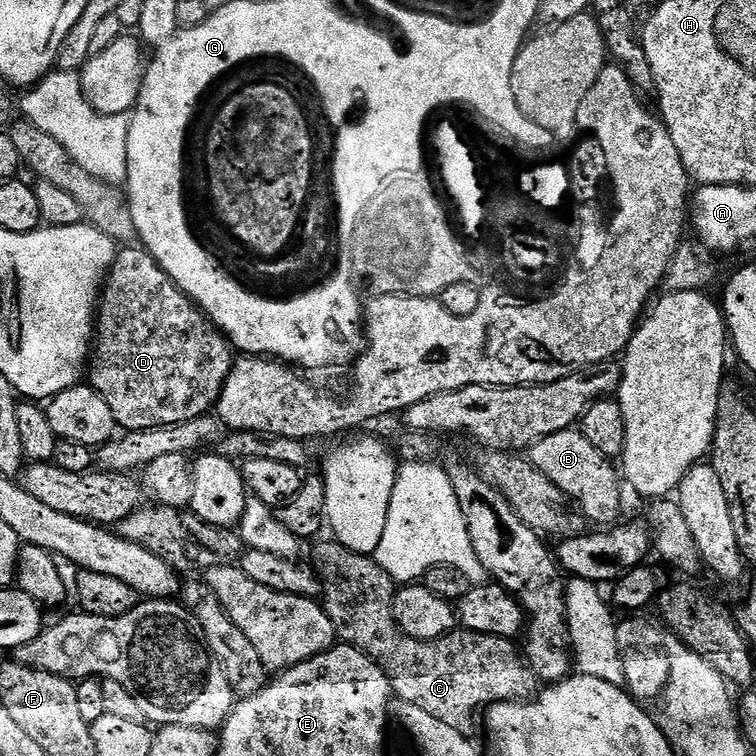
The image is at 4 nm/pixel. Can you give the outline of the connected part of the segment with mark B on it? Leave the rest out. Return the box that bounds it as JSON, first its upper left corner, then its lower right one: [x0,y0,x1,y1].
[530,427,622,526]

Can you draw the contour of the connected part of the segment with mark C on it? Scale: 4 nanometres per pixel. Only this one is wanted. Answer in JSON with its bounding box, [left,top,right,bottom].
[310,542,537,730]

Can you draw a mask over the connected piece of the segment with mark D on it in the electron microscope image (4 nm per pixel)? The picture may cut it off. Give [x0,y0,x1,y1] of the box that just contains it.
[86,246,234,432]

